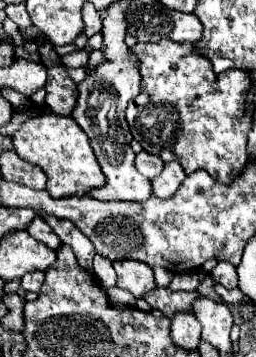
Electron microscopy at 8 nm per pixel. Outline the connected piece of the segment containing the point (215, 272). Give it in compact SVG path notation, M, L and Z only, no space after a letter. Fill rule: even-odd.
M219 262L213 270L211 270L211 278L215 284L221 284L225 288L235 288L237 286L237 270L233 264L229 262Z

